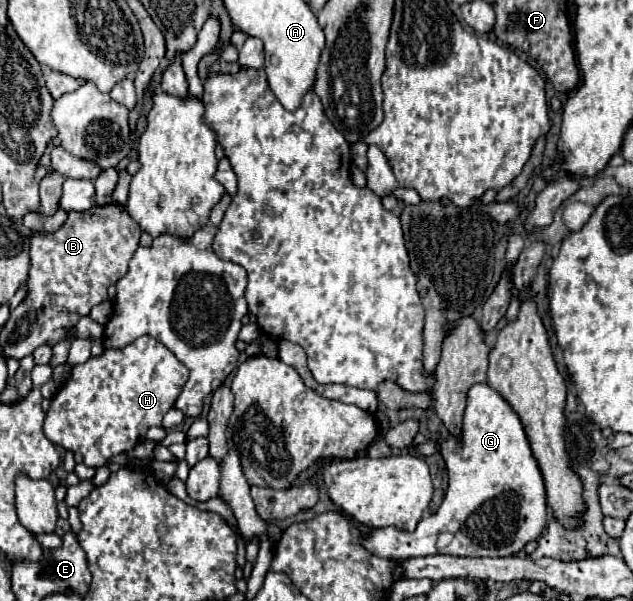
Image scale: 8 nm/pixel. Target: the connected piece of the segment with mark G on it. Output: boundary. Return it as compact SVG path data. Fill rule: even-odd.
M479 383L471 387L467 409L463 417L463 427L459 437L447 437L439 449L449 477L449 489L441 507L425 515L415 531L405 531L397 527L383 527L371 531L363 545L383 557L391 559L409 559L409 557L425 557L425 555L457 555L457 557L513 557L517 555L529 541L539 539L541 529L547 517L547 503L545 503L545 485L539 471L539 465L533 459L527 435L517 413L511 405L487 383ZM441 533L453 533L453 539L445 547L437 547Z

